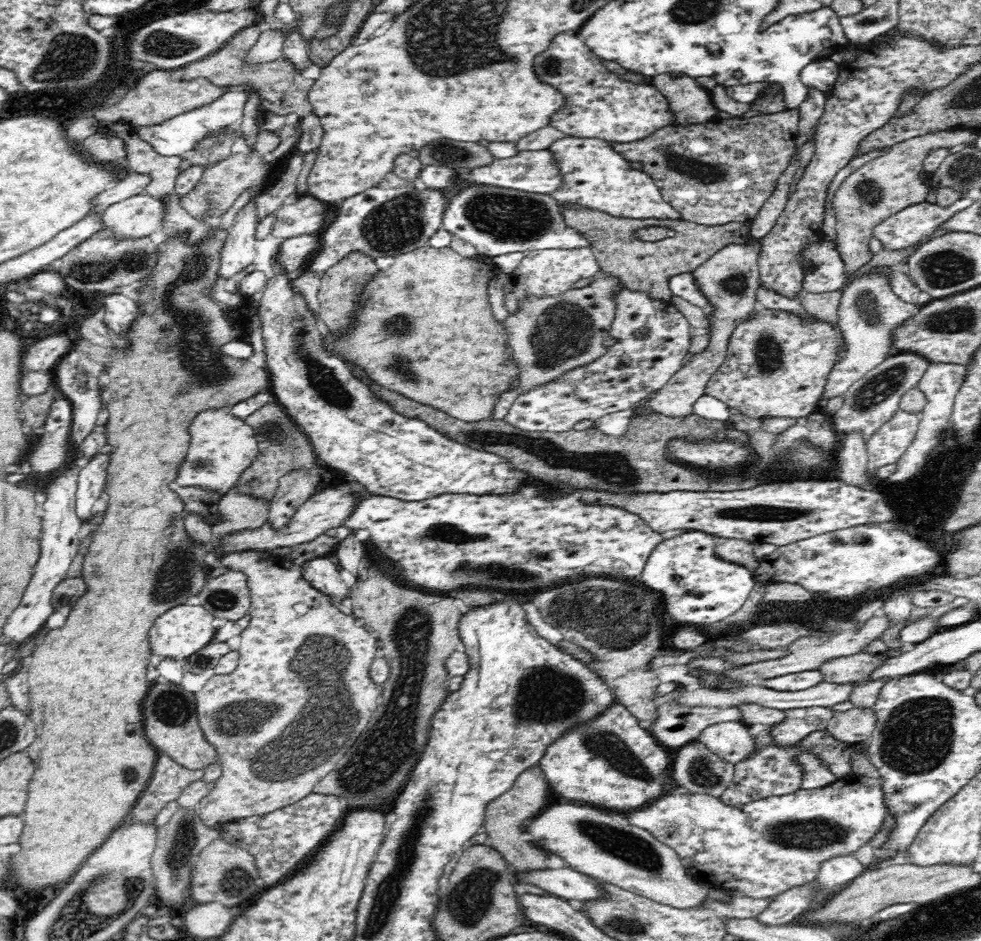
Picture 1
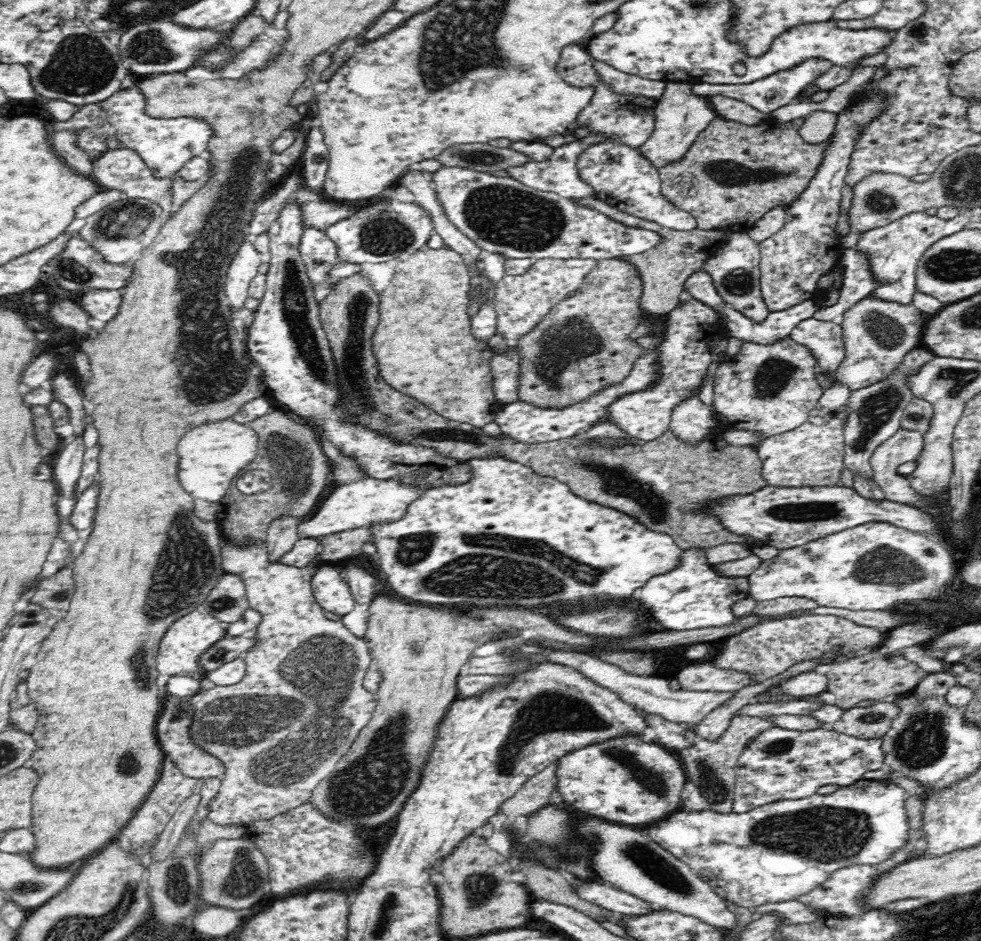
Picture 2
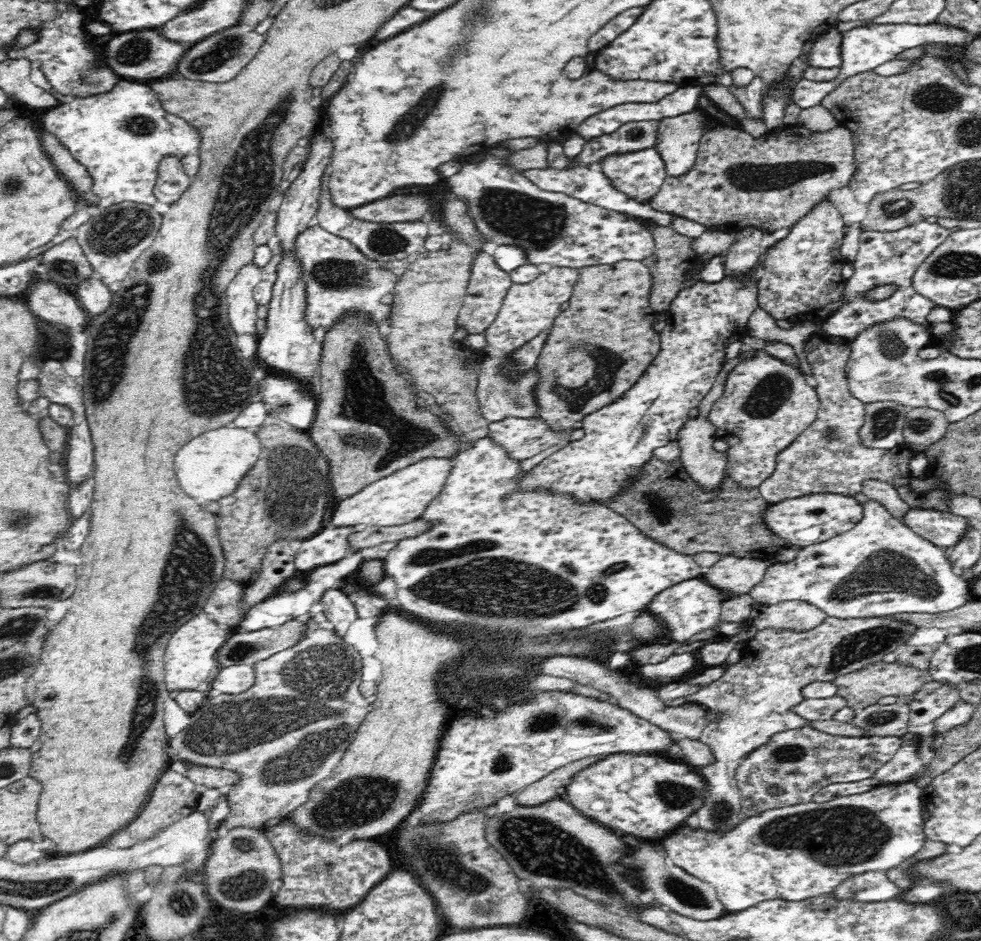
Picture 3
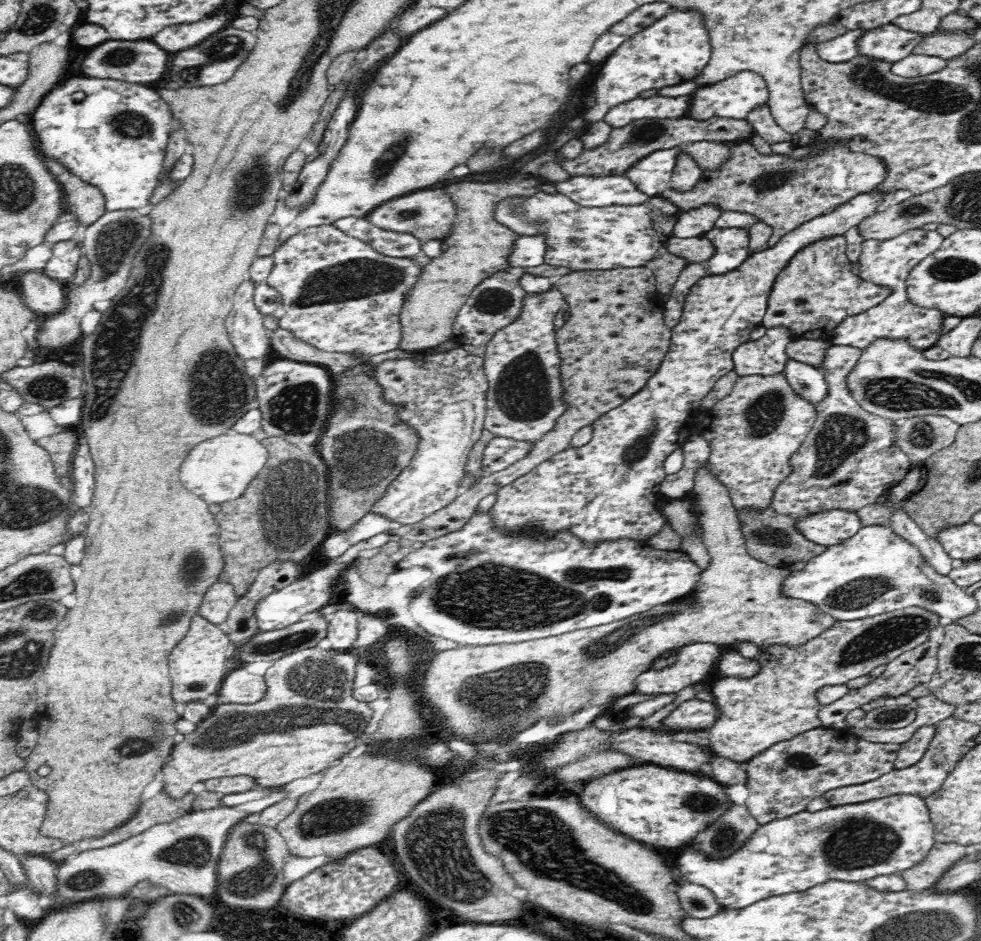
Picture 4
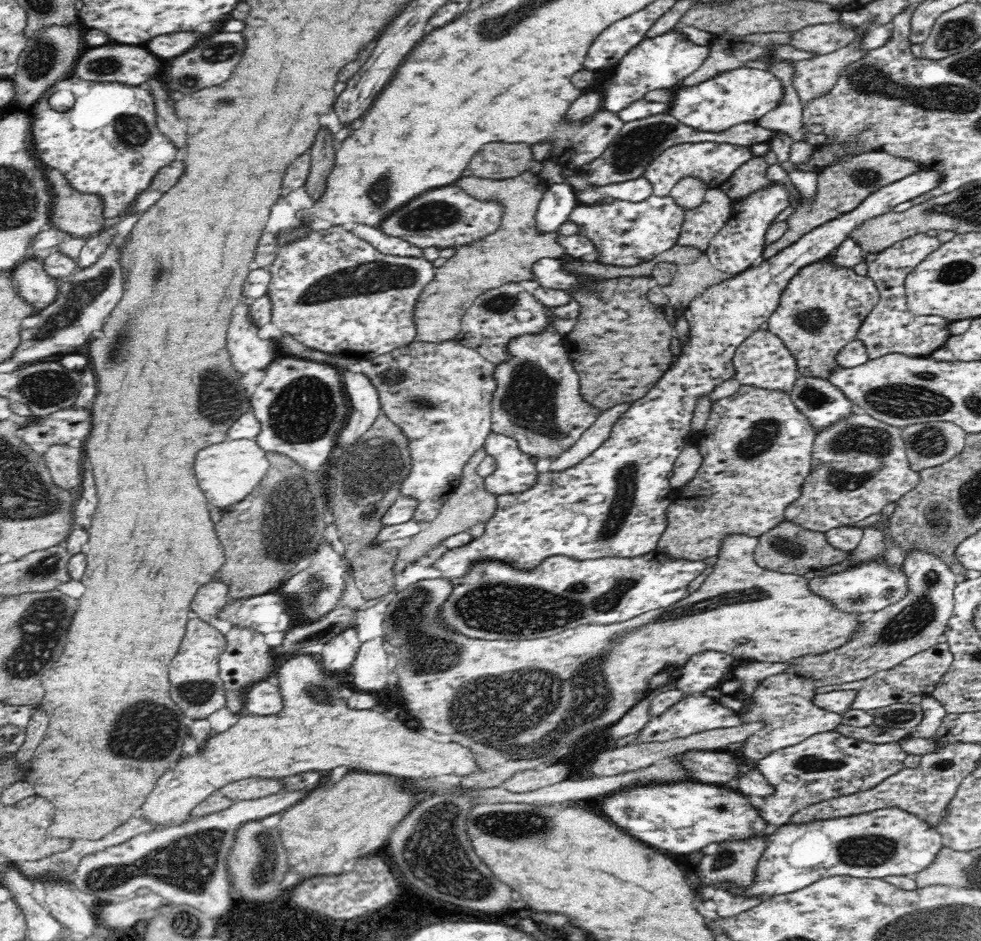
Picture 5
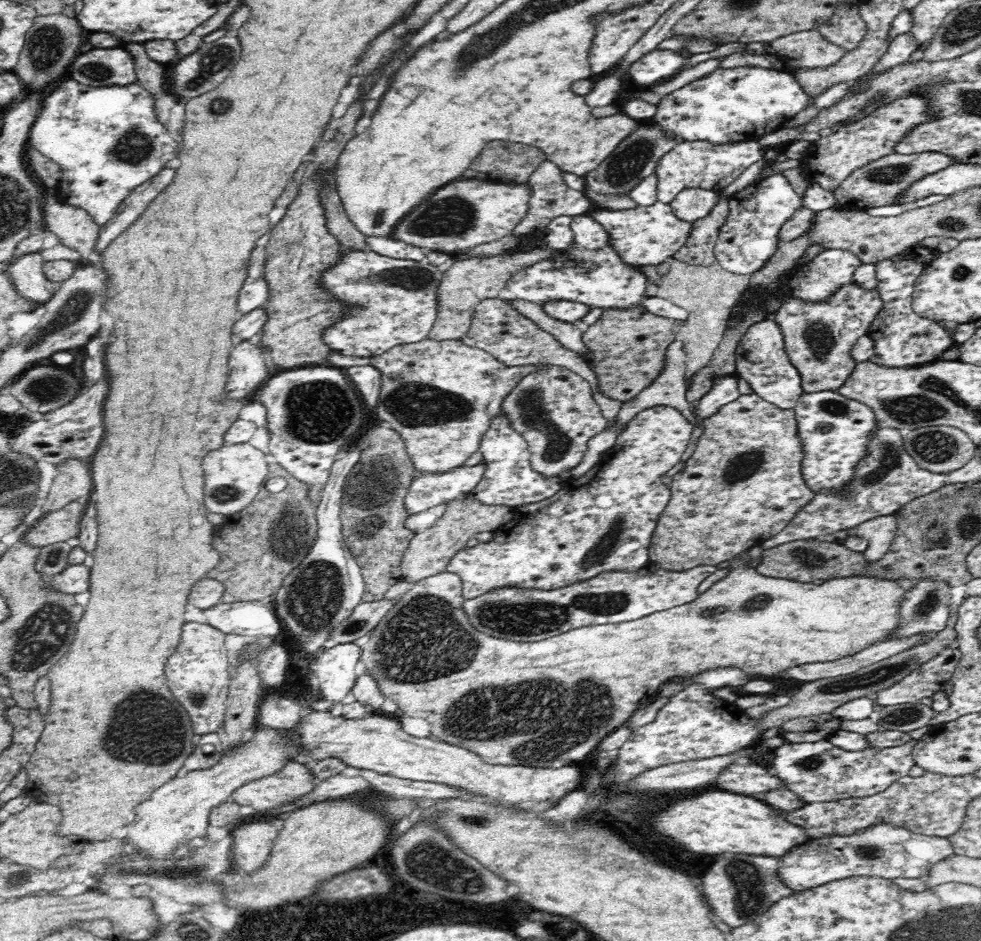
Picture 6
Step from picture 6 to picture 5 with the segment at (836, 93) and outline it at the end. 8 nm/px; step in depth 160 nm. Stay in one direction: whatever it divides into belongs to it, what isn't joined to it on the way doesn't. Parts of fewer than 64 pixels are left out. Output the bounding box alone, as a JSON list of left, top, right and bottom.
[667,66,786,132]

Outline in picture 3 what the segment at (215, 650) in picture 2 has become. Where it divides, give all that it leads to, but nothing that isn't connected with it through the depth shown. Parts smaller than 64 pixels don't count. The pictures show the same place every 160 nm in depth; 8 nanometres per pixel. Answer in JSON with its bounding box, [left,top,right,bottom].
[218,619,310,667]

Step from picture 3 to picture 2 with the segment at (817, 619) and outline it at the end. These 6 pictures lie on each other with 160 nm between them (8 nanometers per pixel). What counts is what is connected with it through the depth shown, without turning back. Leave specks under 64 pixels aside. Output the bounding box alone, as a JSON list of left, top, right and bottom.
[753,597,817,620]

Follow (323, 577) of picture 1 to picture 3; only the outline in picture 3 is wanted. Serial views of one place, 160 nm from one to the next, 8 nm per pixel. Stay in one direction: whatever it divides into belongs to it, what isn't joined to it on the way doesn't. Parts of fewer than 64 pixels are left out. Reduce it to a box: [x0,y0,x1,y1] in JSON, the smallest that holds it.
[321,588,357,640]

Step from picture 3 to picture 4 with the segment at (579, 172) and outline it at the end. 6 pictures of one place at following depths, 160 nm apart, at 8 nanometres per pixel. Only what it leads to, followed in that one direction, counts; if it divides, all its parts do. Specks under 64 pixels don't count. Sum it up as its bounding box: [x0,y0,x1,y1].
[555,176,649,207]

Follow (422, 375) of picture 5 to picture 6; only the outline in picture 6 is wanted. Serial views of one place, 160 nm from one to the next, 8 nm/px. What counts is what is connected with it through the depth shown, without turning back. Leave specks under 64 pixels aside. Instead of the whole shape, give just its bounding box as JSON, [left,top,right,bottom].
[371,338,550,472]

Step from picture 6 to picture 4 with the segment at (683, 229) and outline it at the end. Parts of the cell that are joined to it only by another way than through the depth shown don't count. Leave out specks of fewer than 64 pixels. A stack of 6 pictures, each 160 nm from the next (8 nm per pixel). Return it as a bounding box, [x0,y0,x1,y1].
[496,191,682,271]

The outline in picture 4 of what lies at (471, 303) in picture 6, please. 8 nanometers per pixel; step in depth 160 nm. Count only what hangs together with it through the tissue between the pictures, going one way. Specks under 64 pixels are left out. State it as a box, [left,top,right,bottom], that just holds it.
[399,172,577,353]

